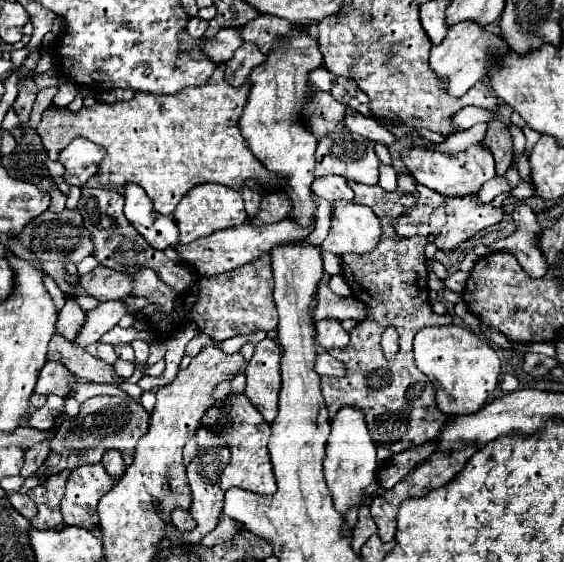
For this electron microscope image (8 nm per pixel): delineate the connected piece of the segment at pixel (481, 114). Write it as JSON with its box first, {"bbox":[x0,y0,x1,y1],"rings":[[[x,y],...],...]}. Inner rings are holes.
{"bbox":[453,107,497,133],"rings":[[[465,107],[465,109],[461,109],[457,115],[453,115],[453,129],[455,129],[455,133],[457,131],[465,131],[465,129],[471,129],[475,123],[479,123],[479,121],[483,121],[483,123],[489,123],[489,121],[493,121],[493,119],[497,119],[497,115],[495,113],[491,113],[491,111],[485,111],[485,109],[477,109],[477,107]]]}

